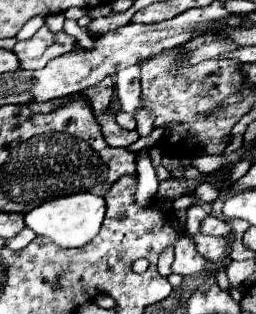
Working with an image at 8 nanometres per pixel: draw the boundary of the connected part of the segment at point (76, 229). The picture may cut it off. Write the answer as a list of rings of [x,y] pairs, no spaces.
[[[77,192],[71,196],[61,196],[51,202],[45,202],[25,214],[25,226],[31,228],[37,236],[49,238],[61,248],[81,248],[91,242],[105,218],[105,200],[91,192]]]

